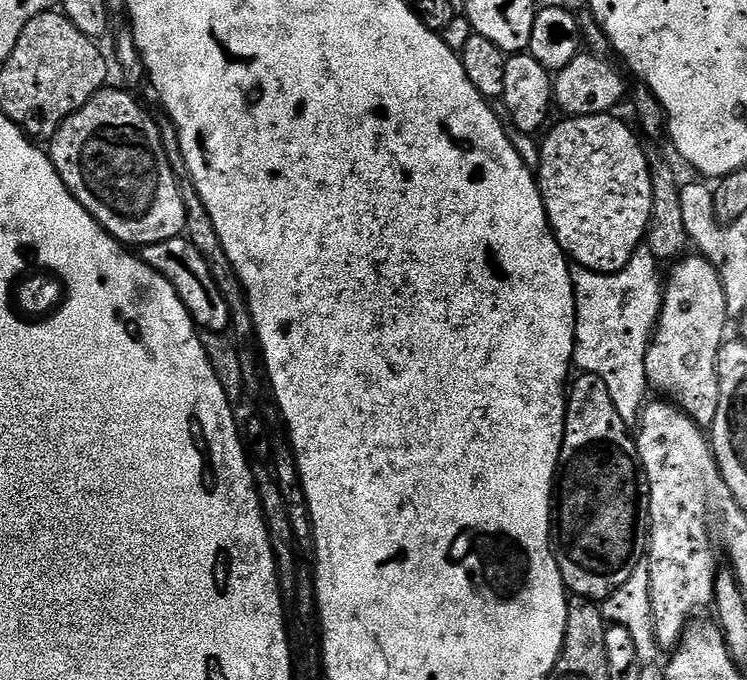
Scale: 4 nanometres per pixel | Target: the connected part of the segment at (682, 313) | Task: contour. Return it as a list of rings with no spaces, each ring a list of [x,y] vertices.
[[[688,254],[683,258],[677,259],[671,265],[672,273],[667,273],[666,283],[664,285],[664,305],[660,311],[660,320],[656,324],[656,330],[652,333],[651,341],[648,345],[648,353],[644,361],[646,362],[646,378],[648,379],[649,389],[653,393],[661,392],[661,397],[667,398],[671,403],[675,404],[681,412],[685,412],[689,418],[696,423],[699,428],[705,430],[711,429],[714,418],[718,418],[718,398],[720,397],[720,379],[718,378],[718,354],[720,348],[726,342],[724,331],[728,328],[730,317],[726,310],[726,294],[722,294],[722,278],[718,278],[718,270],[714,270],[714,266],[710,266],[710,262],[706,257],[699,254]]]

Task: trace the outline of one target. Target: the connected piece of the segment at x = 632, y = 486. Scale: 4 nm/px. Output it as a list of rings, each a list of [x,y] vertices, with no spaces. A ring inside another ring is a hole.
[[[589,372],[577,377],[567,389],[564,406],[564,437],[554,485],[554,551],[562,570],[564,587],[569,593],[603,602],[622,586],[622,582],[626,582],[626,578],[630,578],[630,574],[634,574],[636,568],[641,567],[645,559],[648,506],[636,441],[629,425],[619,416],[606,382]]]

